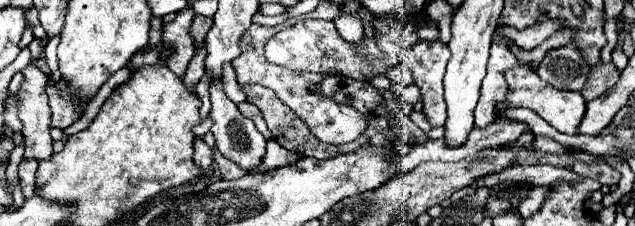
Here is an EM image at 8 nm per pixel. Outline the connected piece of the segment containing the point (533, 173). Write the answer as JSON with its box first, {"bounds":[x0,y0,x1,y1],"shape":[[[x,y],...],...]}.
{"bounds":[474,164,582,187],"shape":[[[536,164],[536,166],[514,166],[506,168],[500,174],[488,174],[474,182],[474,186],[491,187],[496,184],[512,184],[512,182],[530,182],[534,186],[548,186],[558,180],[582,180],[582,176],[570,172],[568,168],[554,168],[546,164]]]}

